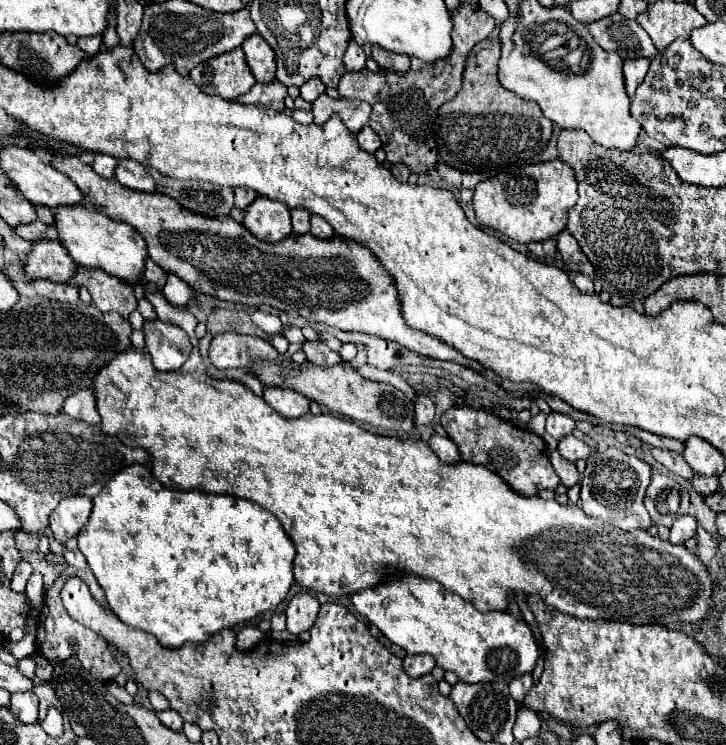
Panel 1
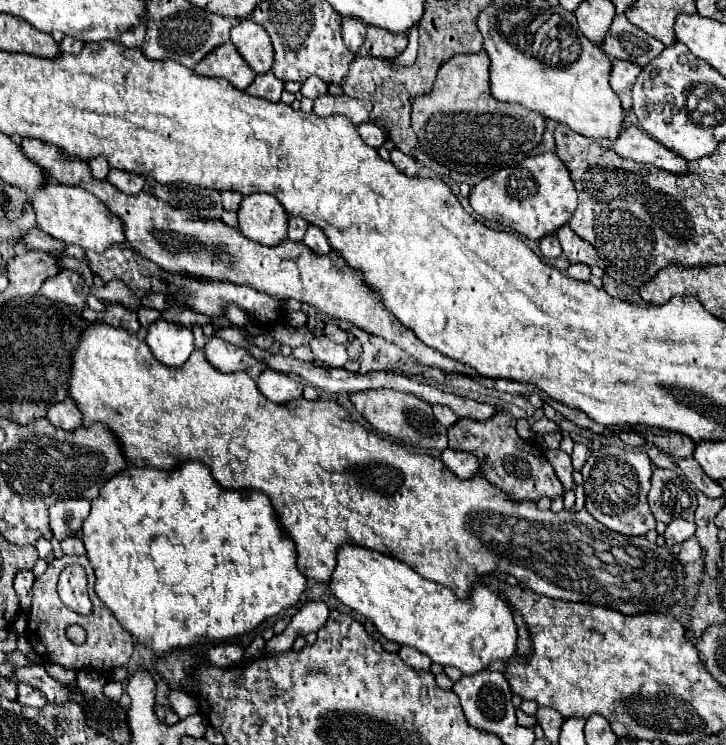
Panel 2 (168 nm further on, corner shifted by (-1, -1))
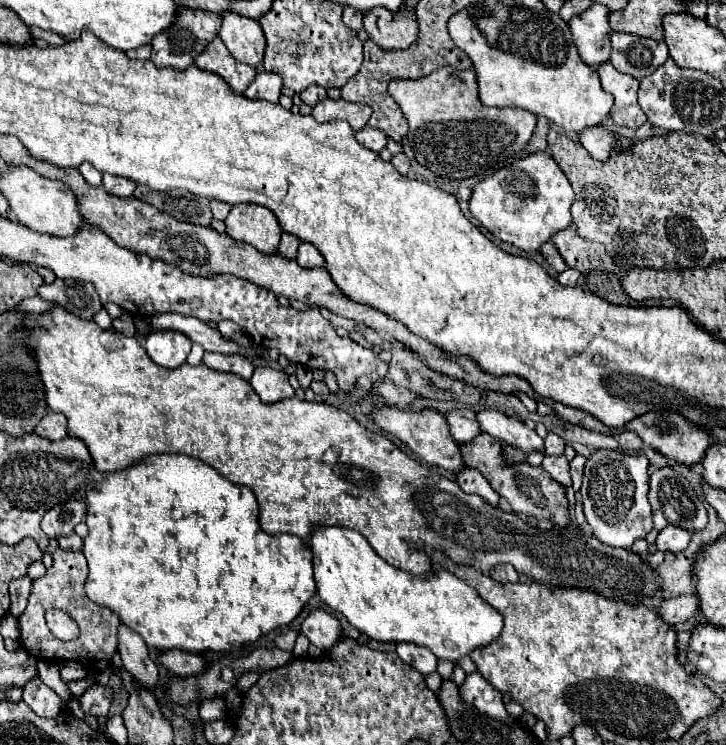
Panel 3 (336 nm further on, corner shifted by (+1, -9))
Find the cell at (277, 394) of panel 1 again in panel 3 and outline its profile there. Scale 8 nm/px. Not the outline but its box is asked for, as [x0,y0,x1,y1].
[250,366,294,404]

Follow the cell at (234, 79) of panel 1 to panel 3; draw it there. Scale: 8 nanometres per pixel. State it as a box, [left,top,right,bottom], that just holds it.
[194,38,258,94]

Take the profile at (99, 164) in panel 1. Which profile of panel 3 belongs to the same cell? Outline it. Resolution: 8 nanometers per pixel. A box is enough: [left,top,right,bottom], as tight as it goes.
[78,162,102,186]

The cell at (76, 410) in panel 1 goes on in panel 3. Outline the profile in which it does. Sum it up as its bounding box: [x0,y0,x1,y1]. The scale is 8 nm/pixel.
[34,412,68,442]

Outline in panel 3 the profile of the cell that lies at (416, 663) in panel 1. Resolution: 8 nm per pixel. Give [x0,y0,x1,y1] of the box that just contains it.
[396,642,438,676]

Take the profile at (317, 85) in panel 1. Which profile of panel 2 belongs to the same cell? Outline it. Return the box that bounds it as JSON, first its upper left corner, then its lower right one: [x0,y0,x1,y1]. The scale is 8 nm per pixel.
[300,76,328,100]

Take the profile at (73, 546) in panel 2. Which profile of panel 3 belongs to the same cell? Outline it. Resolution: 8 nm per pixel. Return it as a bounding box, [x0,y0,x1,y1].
[58,534,82,552]

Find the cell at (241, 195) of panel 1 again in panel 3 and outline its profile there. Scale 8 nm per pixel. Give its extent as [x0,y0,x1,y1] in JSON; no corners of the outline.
[210,200,230,220]

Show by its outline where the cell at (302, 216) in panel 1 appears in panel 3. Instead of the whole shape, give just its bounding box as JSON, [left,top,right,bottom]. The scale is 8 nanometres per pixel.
[278,232,300,258]

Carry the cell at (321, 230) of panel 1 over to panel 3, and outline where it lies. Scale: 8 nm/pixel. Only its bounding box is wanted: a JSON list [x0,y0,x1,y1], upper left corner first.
[296,242,324,268]

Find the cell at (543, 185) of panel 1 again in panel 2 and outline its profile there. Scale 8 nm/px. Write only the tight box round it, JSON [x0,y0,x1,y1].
[468,152,576,240]

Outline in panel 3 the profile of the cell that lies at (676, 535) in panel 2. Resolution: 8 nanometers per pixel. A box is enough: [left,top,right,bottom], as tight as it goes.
[656,526,690,552]

